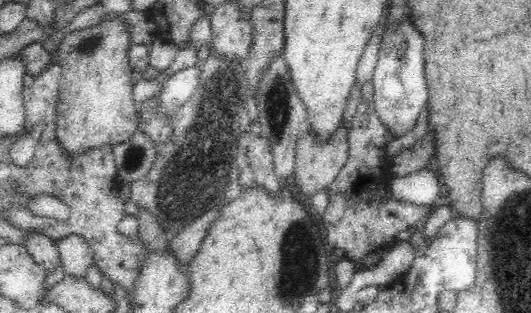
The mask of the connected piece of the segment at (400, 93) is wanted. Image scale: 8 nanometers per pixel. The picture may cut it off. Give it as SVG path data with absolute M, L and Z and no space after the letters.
M404 18L404 24L396 30L388 31L383 36L383 41L379 46L378 64L376 64L376 70L374 70L374 76L371 79L375 90L372 104L382 124L392 133L392 138L403 137L409 129L412 129L420 116L421 110L427 106L429 88L424 69L423 44L424 41L418 29L412 23L407 22L407 18Z

